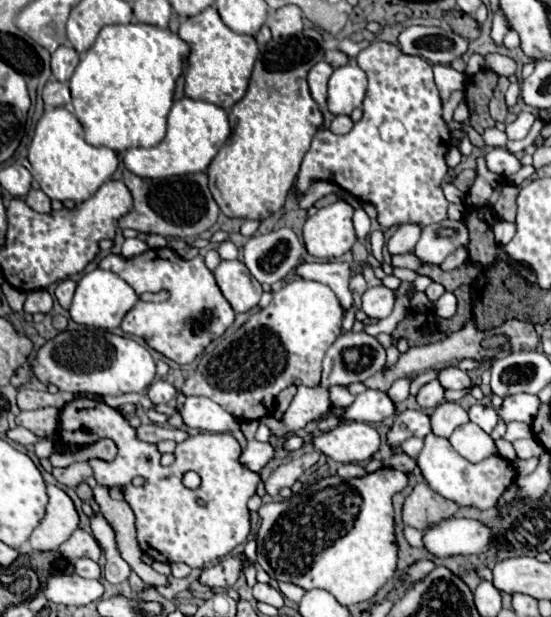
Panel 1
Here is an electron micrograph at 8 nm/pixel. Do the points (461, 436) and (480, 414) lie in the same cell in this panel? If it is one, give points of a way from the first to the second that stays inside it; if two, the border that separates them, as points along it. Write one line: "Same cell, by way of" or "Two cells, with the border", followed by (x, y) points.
Two cells, with the border (469, 420), (472, 423), (478, 425), (478, 427), (481, 427), (486, 433), (491, 434)

